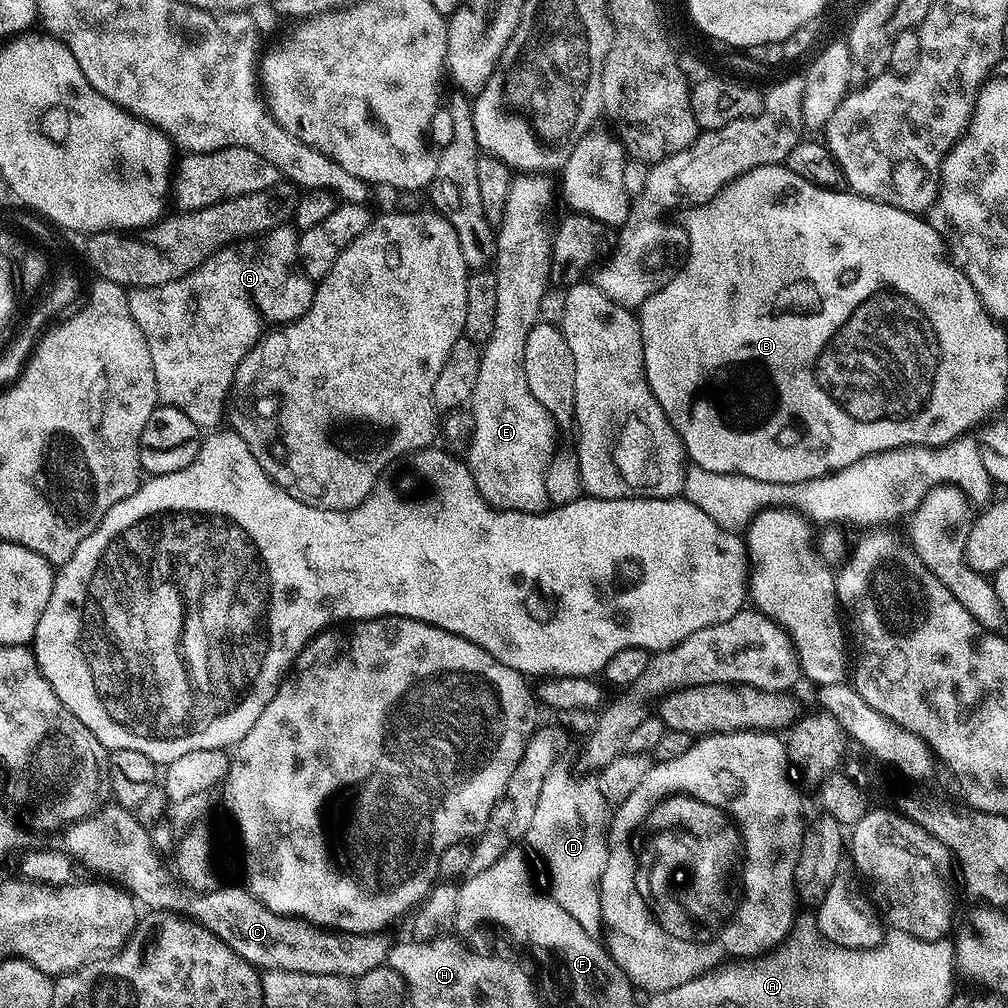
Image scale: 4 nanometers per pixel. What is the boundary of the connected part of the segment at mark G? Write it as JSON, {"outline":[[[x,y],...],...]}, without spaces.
{"outline":[[[295,227],[275,228],[263,233],[259,238],[253,238],[247,242],[240,242],[235,246],[223,248],[221,252],[217,252],[215,256],[210,257],[206,262],[202,262],[202,266],[198,266],[190,274],[186,274],[174,282],[166,282],[162,286],[154,286],[153,288],[132,288],[128,292],[130,314],[134,314],[134,322],[138,322],[142,334],[145,336],[146,346],[150,350],[150,362],[154,362],[156,398],[160,404],[168,404],[171,408],[182,410],[182,414],[186,414],[186,418],[190,418],[190,422],[194,422],[194,426],[198,426],[201,430],[216,430],[221,427],[220,419],[223,416],[225,419],[226,416],[224,399],[227,398],[228,392],[230,396],[230,393],[233,391],[232,383],[236,377],[236,368],[242,362],[242,358],[246,358],[248,351],[260,341],[261,336],[264,335],[269,326],[290,324],[293,320],[302,318],[302,314],[306,314],[306,310],[310,310],[314,281],[306,273],[298,270],[300,258],[298,254],[299,241],[300,237]]]}

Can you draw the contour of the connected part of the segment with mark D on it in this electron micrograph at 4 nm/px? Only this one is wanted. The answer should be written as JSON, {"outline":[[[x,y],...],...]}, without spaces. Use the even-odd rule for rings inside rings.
{"outline":[[[595,783],[560,784],[557,788],[544,788],[526,837],[527,847],[546,865],[550,895],[576,919],[582,930],[593,934],[601,931],[604,922],[600,879],[608,861],[609,827],[610,805]]]}

